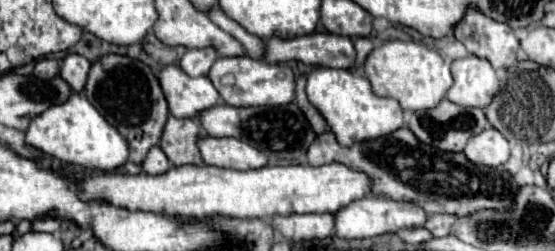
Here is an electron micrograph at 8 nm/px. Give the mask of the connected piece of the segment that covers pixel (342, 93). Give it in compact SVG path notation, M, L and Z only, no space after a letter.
M314 68L308 76L306 94L312 106L324 116L328 130L334 132L342 146L352 146L366 140L388 136L404 126L402 108L392 98L380 98L372 92L370 82L364 76L354 76L348 70Z

